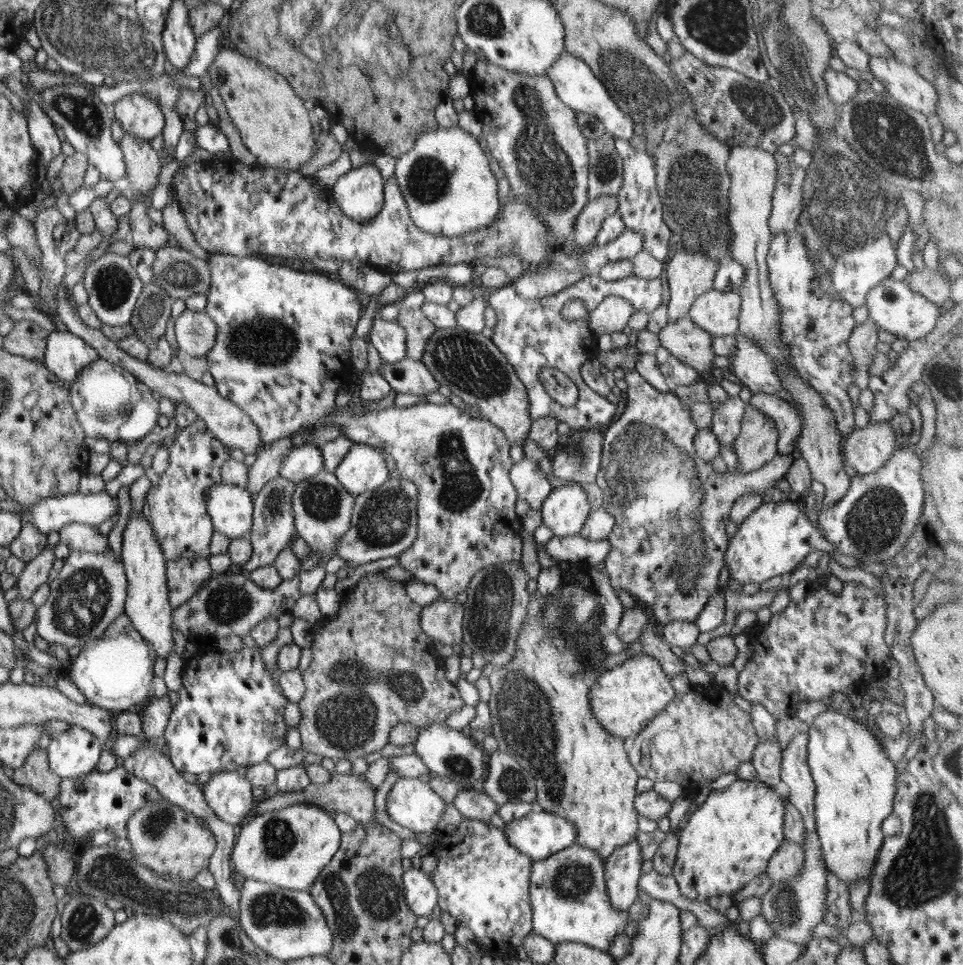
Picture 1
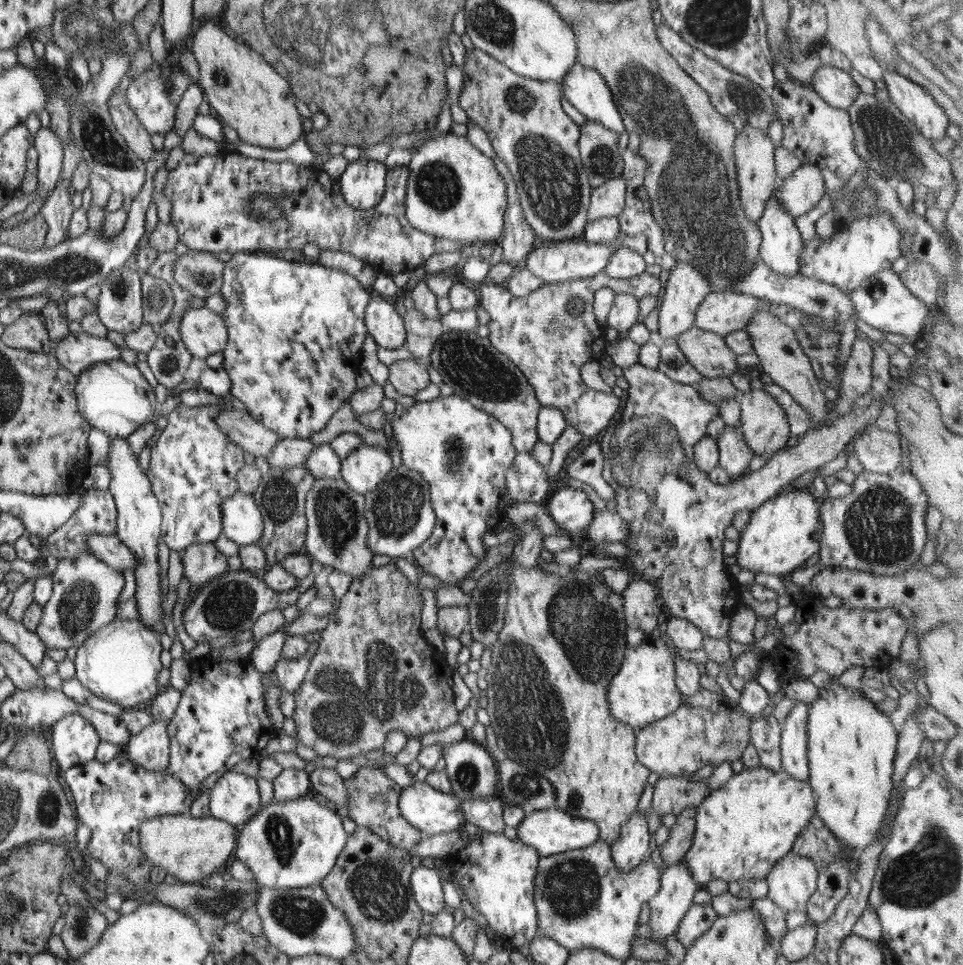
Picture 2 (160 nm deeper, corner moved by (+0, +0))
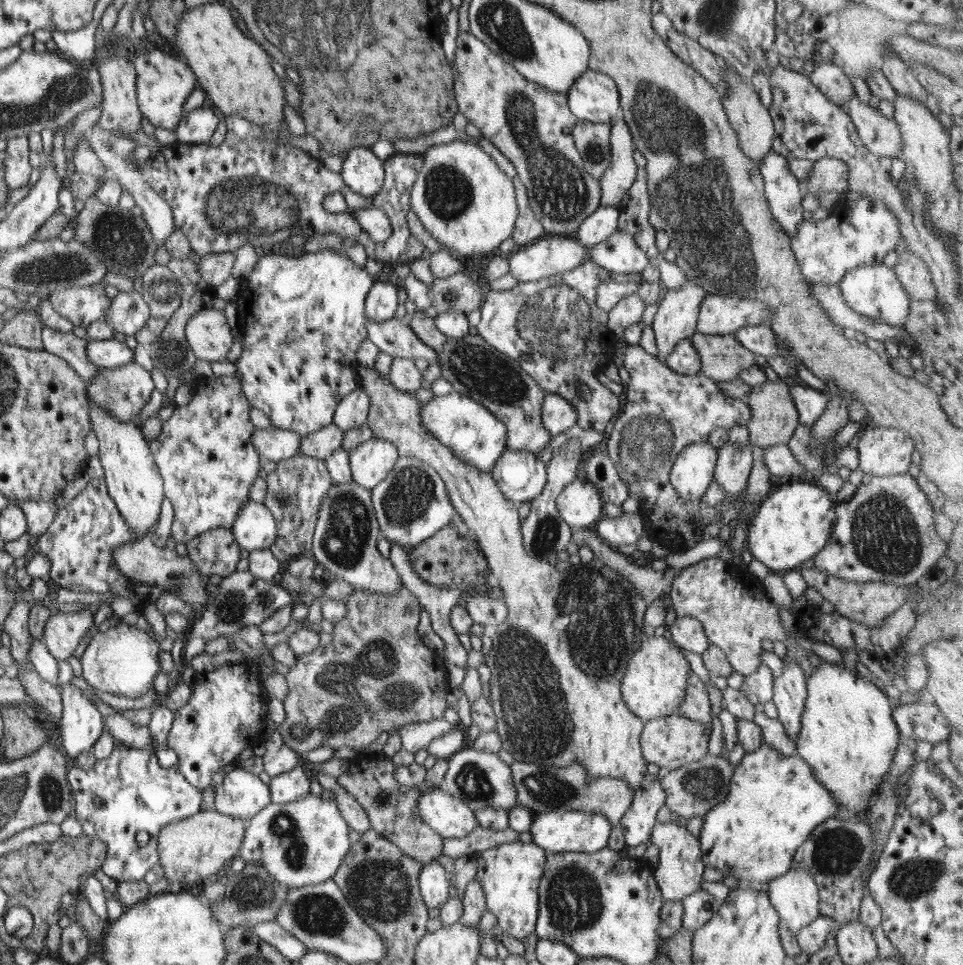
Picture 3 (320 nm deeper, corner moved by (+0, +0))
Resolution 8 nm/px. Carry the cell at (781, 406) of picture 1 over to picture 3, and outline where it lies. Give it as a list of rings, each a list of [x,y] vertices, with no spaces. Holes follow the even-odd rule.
[[[791,381],[790,396],[799,412],[799,424],[812,426],[826,410],[830,396],[798,381]]]

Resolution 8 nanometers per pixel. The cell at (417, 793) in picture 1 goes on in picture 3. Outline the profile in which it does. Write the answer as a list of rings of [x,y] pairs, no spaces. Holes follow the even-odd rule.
[[[444,788],[422,793],[417,807],[423,821],[443,838],[462,838],[479,824],[475,812]]]

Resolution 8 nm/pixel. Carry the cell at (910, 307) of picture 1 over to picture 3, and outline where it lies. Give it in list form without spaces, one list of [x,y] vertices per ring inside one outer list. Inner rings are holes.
[[[882,264],[872,266],[858,266],[854,270],[848,270],[848,274],[842,278],[838,285],[844,301],[850,309],[866,316],[869,320],[877,320],[888,326],[906,328],[910,318],[910,298],[902,289],[893,268]]]

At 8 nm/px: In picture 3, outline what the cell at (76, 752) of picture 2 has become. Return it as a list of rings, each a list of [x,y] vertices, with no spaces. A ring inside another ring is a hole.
[[[72,683],[61,686],[62,717],[49,727],[60,728],[62,746],[68,758],[90,756],[92,747],[104,732],[104,716],[88,700],[85,692]]]

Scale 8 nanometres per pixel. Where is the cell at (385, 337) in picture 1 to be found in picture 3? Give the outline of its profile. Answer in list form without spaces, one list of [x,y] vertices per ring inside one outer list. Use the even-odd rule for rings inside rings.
[[[382,277],[374,280],[365,301],[365,318],[372,322],[386,322],[394,318],[398,307],[398,282]]]

